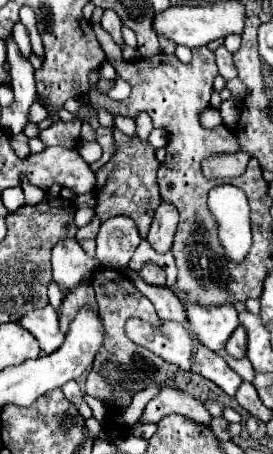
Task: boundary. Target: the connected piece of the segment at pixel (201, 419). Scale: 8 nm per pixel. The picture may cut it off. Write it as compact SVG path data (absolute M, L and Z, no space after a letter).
M164 386L158 392L158 396L152 398L146 404L146 408L144 408L138 424L148 424L148 422L156 424L158 420L162 420L168 414L186 416L188 420L198 422L202 426L208 426L210 420L212 420L212 416L208 414L208 410L198 400L194 400L188 392L180 392L180 390Z

